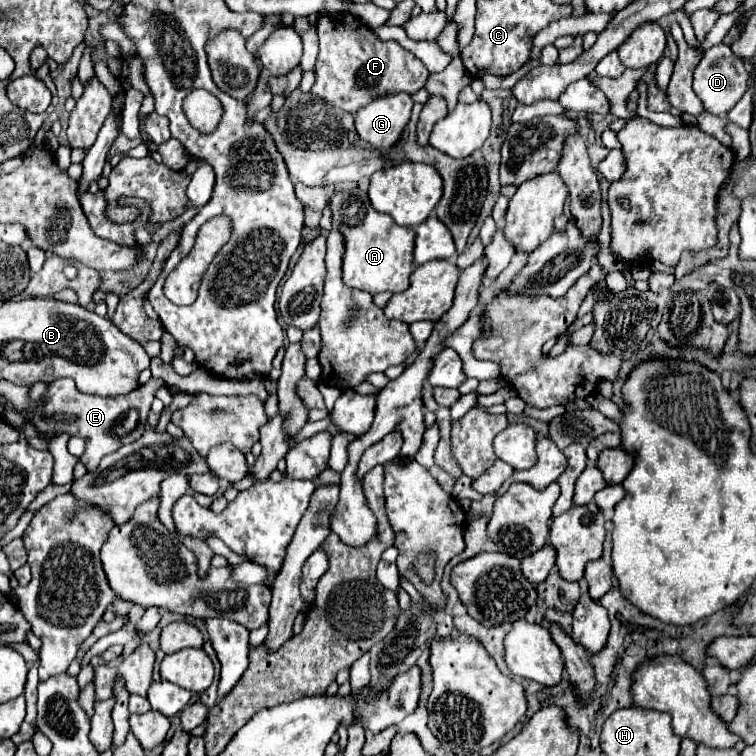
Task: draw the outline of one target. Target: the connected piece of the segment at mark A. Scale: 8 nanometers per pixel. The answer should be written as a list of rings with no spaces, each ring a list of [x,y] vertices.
[[[366,187],[340,189],[330,199],[332,225],[344,235],[344,257],[342,257],[342,277],[348,287],[362,289],[368,293],[380,291],[406,291],[410,285],[410,273],[414,269],[414,229],[402,229],[394,225],[394,219],[378,213],[370,199]]]

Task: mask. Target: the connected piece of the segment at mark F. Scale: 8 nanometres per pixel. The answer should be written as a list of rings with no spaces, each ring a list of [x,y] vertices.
[[[320,11],[316,29],[320,37],[320,55],[316,61],[316,83],[312,95],[322,101],[354,115],[378,97],[402,91],[414,95],[426,85],[430,73],[414,53],[406,51],[396,41],[378,39],[376,33],[352,13]]]

